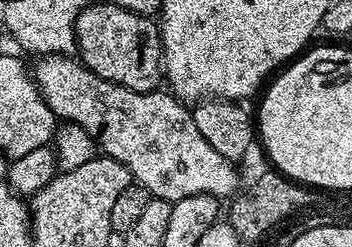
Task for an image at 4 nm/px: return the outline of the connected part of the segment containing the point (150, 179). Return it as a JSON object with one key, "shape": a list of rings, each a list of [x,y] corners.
{"shape":[[[39,56],[32,64],[32,77],[38,85],[39,93],[54,111],[59,121],[82,127],[105,155],[116,158],[128,166],[131,177],[150,191],[156,200],[175,201],[192,198],[192,194],[208,194],[219,198],[230,198],[239,191],[238,172],[235,161],[224,158],[224,154],[212,150],[200,130],[196,130],[194,113],[177,96],[166,90],[153,92],[133,92],[119,84],[100,78],[88,70],[81,59],[69,56]]]}

